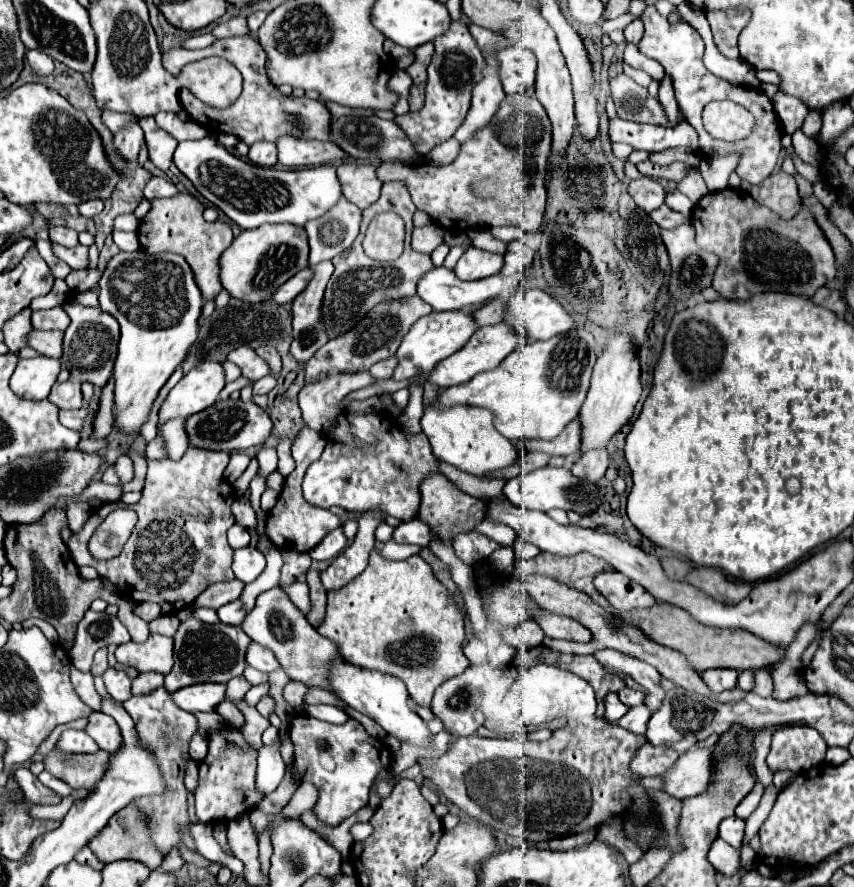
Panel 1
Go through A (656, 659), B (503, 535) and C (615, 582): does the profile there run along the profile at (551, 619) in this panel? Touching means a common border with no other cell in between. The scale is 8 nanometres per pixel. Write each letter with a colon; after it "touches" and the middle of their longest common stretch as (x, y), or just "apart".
A: touches (572, 619)
B: apart
C: apart

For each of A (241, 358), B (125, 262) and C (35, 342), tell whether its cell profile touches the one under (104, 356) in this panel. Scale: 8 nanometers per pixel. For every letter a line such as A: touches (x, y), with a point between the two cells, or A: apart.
A: apart
B: touches (118, 338)
C: touches (63, 345)

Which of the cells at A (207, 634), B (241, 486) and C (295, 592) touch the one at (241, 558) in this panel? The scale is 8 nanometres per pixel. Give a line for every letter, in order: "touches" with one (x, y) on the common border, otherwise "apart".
A: apart
B: apart
C: apart

